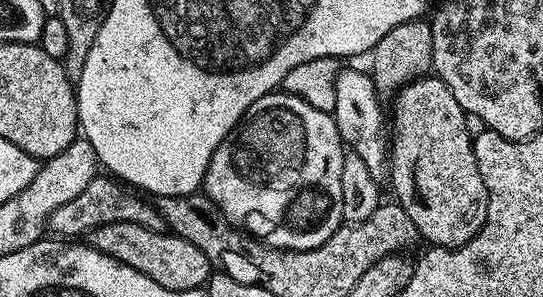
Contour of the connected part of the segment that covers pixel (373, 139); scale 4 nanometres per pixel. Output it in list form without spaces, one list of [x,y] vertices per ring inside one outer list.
[[[344,66],[337,77],[337,105],[334,109],[335,124],[347,151],[357,153],[365,161],[369,173],[382,180],[389,171],[389,139],[383,136],[383,107],[375,82],[366,70]]]

